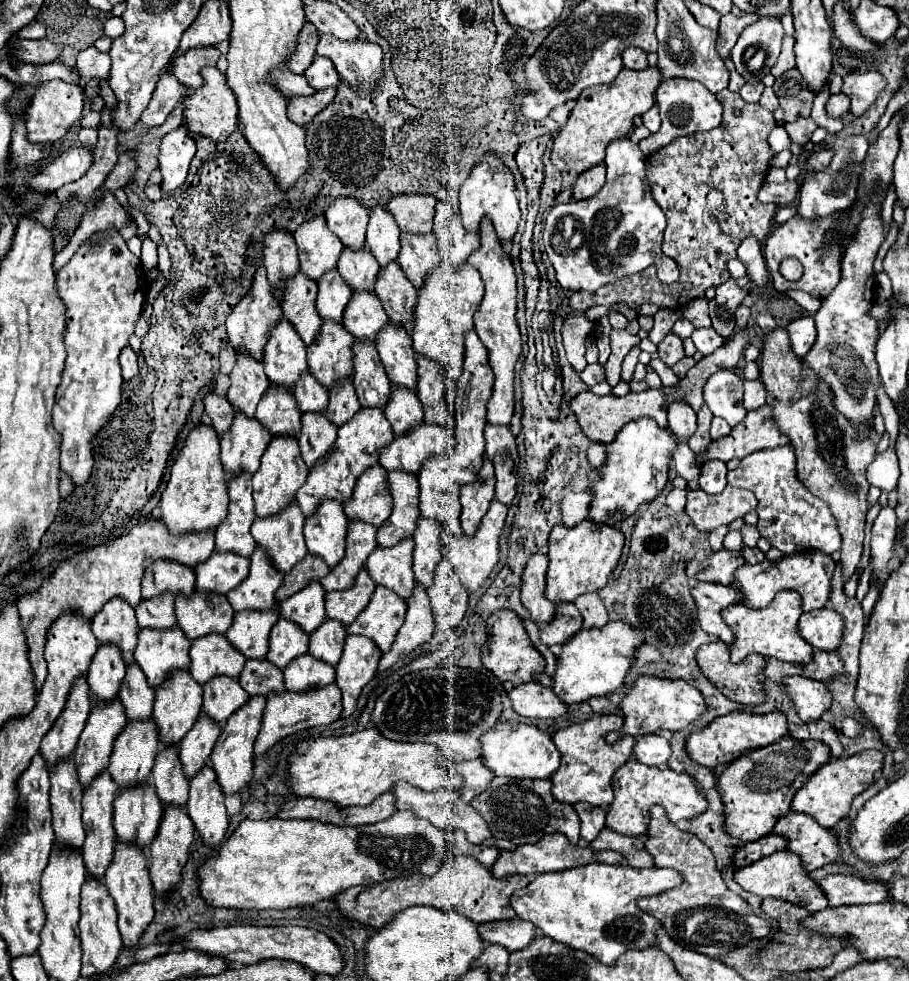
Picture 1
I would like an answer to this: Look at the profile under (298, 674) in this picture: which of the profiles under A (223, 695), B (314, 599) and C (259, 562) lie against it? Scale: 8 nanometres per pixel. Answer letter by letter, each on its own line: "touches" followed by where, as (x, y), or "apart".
A: apart
B: apart
C: apart

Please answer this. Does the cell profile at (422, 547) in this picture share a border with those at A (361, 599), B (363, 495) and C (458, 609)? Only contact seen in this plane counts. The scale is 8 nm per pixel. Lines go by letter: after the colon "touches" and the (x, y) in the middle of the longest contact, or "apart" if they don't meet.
A: apart
B: apart
C: touches (434, 573)

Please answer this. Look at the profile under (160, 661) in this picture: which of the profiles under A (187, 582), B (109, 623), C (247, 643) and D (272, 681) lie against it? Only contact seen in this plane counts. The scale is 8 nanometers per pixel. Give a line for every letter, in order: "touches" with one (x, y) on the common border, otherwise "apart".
A: apart
B: touches (136, 645)
C: apart
D: apart

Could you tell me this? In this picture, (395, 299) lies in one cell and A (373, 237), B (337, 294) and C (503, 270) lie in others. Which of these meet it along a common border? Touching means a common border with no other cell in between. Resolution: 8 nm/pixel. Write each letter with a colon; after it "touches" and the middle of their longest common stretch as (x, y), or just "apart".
A: touches (389, 263)
B: apart
C: apart

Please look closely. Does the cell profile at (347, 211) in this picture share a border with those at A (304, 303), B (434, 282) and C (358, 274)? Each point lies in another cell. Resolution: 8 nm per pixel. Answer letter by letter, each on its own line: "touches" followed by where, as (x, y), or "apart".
A: apart
B: apart
C: touches (353, 249)

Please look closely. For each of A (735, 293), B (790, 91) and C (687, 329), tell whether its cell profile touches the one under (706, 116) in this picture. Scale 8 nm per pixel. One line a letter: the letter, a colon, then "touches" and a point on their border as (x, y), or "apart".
A: apart
B: apart
C: apart

